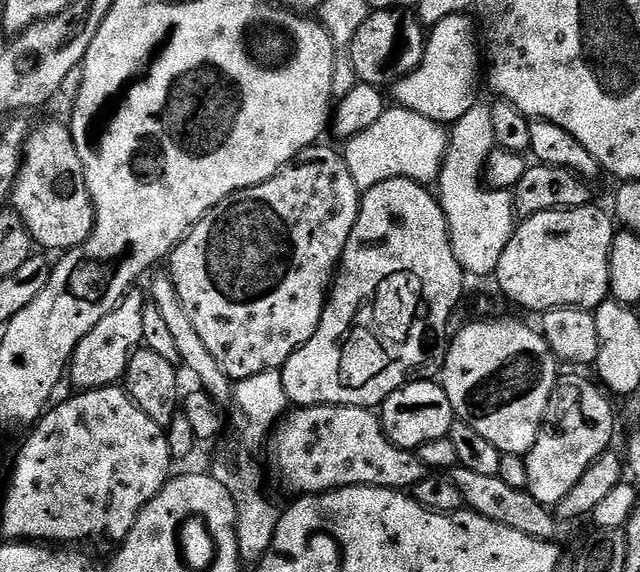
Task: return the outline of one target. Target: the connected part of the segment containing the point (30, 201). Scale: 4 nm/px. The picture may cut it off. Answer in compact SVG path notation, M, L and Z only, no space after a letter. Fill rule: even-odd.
M67 123L44 124L31 133L10 204L26 221L32 239L39 247L41 244L44 248L67 250L88 240L96 225L96 207L92 204L82 158Z

